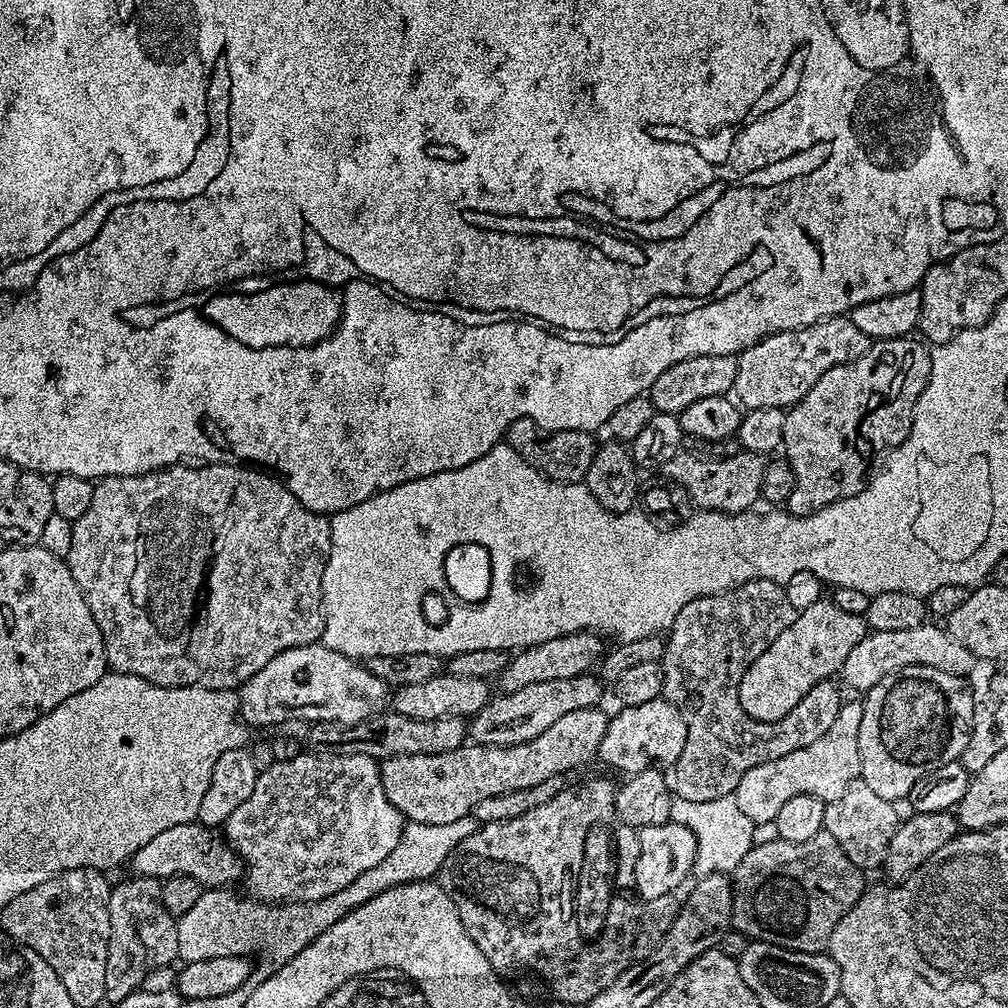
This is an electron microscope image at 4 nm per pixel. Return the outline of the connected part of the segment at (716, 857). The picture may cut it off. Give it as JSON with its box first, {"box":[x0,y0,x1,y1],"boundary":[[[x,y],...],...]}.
{"box":[671,796,754,876],"boundary":[[[732,796],[714,798],[714,802],[686,802],[673,799],[671,823],[686,826],[696,839],[695,871],[700,876],[709,876],[711,872],[729,873],[735,870],[738,862],[748,853],[754,843],[752,831],[754,825],[742,810],[738,810],[738,802]]]}

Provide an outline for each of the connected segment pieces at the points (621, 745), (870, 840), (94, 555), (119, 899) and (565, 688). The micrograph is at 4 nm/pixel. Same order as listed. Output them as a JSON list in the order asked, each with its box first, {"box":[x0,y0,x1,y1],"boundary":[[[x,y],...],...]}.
[{"box":[598,698,686,774],"boundary":[[[661,698],[654,702],[642,702],[642,706],[621,707],[619,711],[617,716],[609,719],[600,742],[598,756],[601,761],[604,759],[606,763],[613,764],[623,774],[641,772],[657,762],[675,765],[682,754],[682,746],[686,746],[686,722],[669,700]]]},{"box":[824,778,897,870],"boundary":[[[859,778],[849,782],[840,797],[824,805],[824,831],[833,836],[834,842],[842,846],[846,858],[850,858],[850,862],[854,862],[854,866],[861,870],[879,869],[883,865],[897,823],[896,804],[874,794],[874,790],[870,790],[870,786],[866,786],[866,782]]]},{"box":[66,462,332,692],"boundary":[[[181,462],[173,464],[163,470],[144,472],[141,476],[106,476],[96,484],[94,498],[90,501],[90,506],[87,508],[86,514],[82,514],[82,518],[72,521],[72,529],[74,530],[74,538],[70,545],[70,554],[66,558],[66,563],[70,574],[74,574],[74,582],[78,582],[82,594],[90,606],[90,614],[94,614],[94,622],[98,622],[98,630],[102,630],[108,667],[113,672],[134,674],[154,686],[162,686],[163,688],[213,688],[219,692],[236,690],[239,689],[241,684],[246,683],[254,674],[258,674],[258,670],[262,670],[262,666],[266,666],[266,662],[270,662],[270,658],[282,654],[282,650],[290,650],[298,646],[314,644],[323,637],[324,599],[322,598],[322,574],[326,566],[326,558],[330,554],[332,526],[329,517],[310,510],[306,506],[302,506],[302,502],[298,502],[298,498],[294,498],[294,494],[290,494],[290,490],[283,482],[276,479],[275,476],[261,470],[259,467],[245,466],[242,464],[213,464],[211,462],[204,462],[199,466],[193,466],[188,462]]]},{"box":[105,875,179,1006],"boundary":[[[129,875],[129,880],[112,884],[110,894],[110,946],[106,954],[106,994],[105,1001],[115,1006],[122,1002],[130,993],[137,991],[143,985],[146,977],[159,973],[159,968],[164,968],[173,959],[179,957],[177,917],[166,910],[162,902],[161,881],[153,876]]]},{"box":[467,674,602,745],"boundary":[[[583,674],[572,678],[554,678],[554,682],[534,682],[522,690],[504,692],[467,721],[467,739],[474,744],[518,745],[537,737],[551,723],[571,711],[597,707],[602,680],[596,674]]]}]

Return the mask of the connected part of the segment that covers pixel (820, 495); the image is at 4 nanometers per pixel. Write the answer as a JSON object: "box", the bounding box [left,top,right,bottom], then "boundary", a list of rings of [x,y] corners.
{"box":[782,336,932,513],"boundary":[[[899,336],[893,340],[869,343],[862,358],[854,358],[854,362],[846,362],[842,366],[826,370],[826,374],[822,374],[822,378],[814,382],[812,389],[785,411],[782,456],[794,472],[793,490],[786,501],[789,513],[816,512],[817,509],[830,506],[842,498],[858,494],[869,479],[870,469],[873,467],[872,459],[876,455],[879,457],[887,453],[908,437],[912,411],[922,390],[926,390],[926,382],[932,369],[929,349],[919,339],[912,339],[916,338]]]}

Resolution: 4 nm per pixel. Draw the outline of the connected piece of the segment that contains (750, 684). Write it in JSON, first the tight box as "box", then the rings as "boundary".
{"box":[740,598,870,722],"boundary":[[[822,598],[814,602],[814,606],[799,609],[793,615],[790,626],[786,626],[772,637],[768,648],[754,658],[754,662],[742,674],[740,683],[740,701],[742,710],[750,714],[750,718],[762,722],[774,722],[778,718],[786,718],[810,690],[820,688],[833,675],[839,673],[846,662],[850,650],[862,642],[870,629],[868,621],[858,614],[850,614],[842,610],[831,598]]]}

